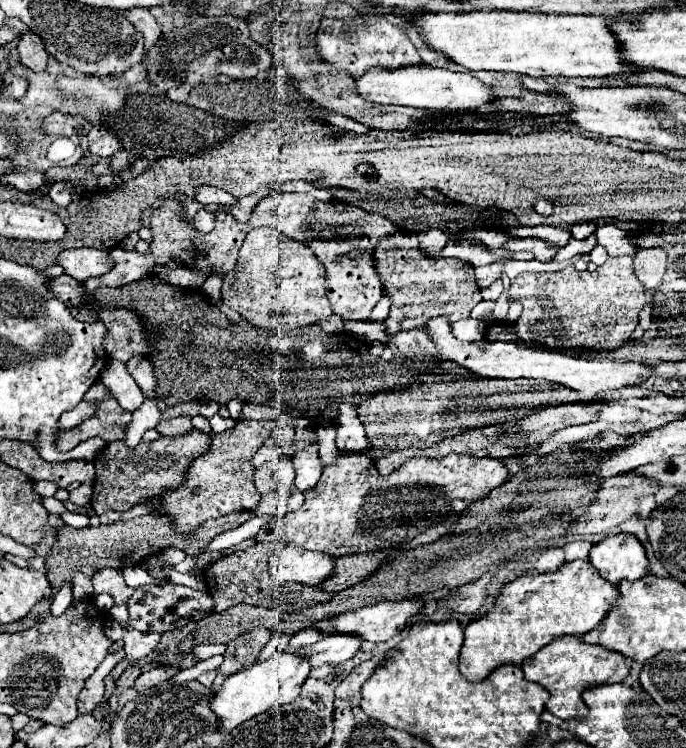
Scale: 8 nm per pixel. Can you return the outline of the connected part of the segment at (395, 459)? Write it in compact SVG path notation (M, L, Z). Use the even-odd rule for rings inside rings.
M409 449L409 451L391 451L389 455L377 459L375 467L377 467L383 475L387 475L387 473L395 471L397 467L401 467L401 463L405 463L409 457L415 457L415 455L427 455L427 453L429 453L429 451L423 453L423 451L413 451L413 449Z

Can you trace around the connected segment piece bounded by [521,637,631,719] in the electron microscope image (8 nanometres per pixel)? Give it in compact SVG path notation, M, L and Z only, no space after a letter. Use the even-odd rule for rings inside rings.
M563 637L555 643L549 643L547 647L539 649L535 655L525 659L521 667L529 681L543 685L551 693L545 707L559 719L585 717L587 705L581 699L583 691L603 683L623 683L631 671L627 657L623 657L619 651L611 651L601 645L589 645L583 639L575 637Z

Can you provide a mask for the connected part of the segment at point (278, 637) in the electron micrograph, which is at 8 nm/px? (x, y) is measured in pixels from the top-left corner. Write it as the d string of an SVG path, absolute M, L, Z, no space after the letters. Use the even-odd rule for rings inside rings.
M275 631L275 633L271 635L269 643L261 649L259 661L269 659L271 655L275 655L275 651L285 651L285 647L287 647L287 643L289 643L289 639L291 639L291 635L287 635L287 633L277 633L277 631Z

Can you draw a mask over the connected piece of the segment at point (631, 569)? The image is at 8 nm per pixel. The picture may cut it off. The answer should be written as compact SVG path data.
M619 533L593 545L589 561L603 579L617 585L623 579L641 579L649 573L649 561L635 535Z

